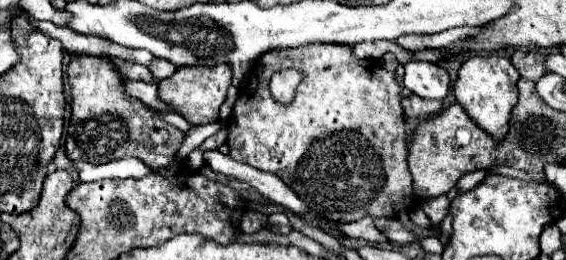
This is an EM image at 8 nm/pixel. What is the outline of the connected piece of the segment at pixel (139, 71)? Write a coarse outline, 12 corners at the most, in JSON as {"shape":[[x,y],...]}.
{"shape":[[105,57],[119,67],[125,79],[151,81],[149,69],[141,63]]}

